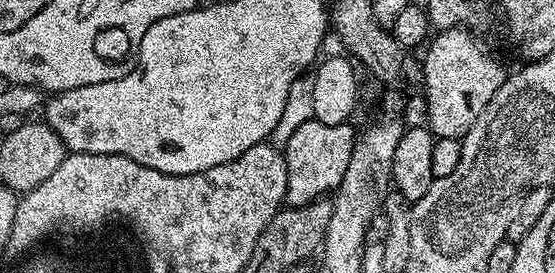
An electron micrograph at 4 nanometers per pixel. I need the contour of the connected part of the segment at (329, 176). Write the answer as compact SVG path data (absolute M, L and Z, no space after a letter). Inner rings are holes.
M315 119L302 123L294 135L282 147L286 163L285 202L289 206L305 205L311 201L319 201L331 194L342 183L342 175L346 175L346 167L350 167L350 155L354 155L354 147L358 136L351 124L331 125Z

